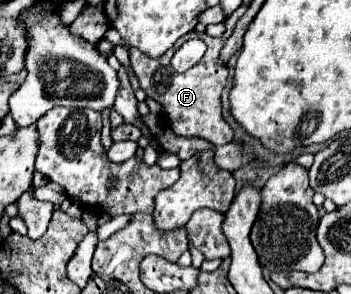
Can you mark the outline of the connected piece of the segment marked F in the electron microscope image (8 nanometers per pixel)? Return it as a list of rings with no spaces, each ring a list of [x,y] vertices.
[[[190,31],[184,37],[186,37],[186,41],[198,37],[208,45],[202,61],[196,63],[192,69],[188,69],[184,73],[176,73],[176,71],[166,69],[164,65],[160,65],[158,59],[150,59],[142,51],[138,51],[136,47],[130,49],[132,69],[134,69],[134,73],[140,81],[140,87],[146,93],[146,97],[158,101],[164,107],[162,109],[164,119],[166,119],[164,125],[168,129],[172,129],[176,135],[206,139],[216,147],[226,145],[226,143],[232,141],[234,133],[228,127],[228,123],[224,121],[222,105],[220,105],[220,95],[222,95],[222,89],[224,89],[226,77],[228,77],[228,67],[220,61],[220,51],[224,47],[224,41],[208,37],[206,33],[196,33],[196,31]]]

